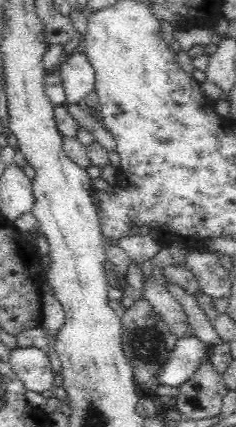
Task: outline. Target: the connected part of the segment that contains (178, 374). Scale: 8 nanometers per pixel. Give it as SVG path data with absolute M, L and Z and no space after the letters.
M196 335L178 338L173 353L166 366L158 373L162 385L179 387L200 367L204 356L211 355L213 346L197 338Z

